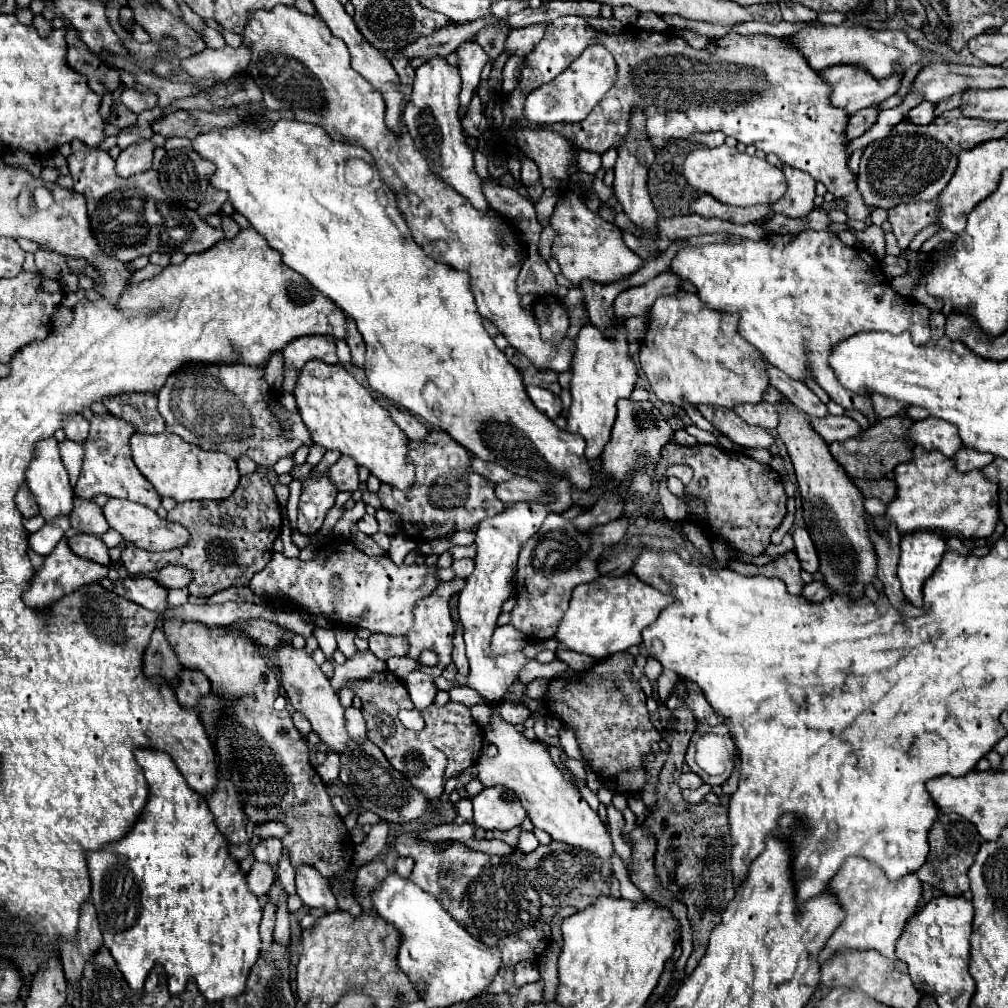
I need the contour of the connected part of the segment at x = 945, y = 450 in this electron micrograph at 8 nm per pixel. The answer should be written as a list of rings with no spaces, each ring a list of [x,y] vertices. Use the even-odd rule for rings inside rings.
[[[930,417],[916,421],[910,427],[908,439],[926,451],[940,451],[946,457],[952,457],[954,451],[962,447],[962,443],[958,443],[958,429],[952,423],[942,423],[942,419]]]

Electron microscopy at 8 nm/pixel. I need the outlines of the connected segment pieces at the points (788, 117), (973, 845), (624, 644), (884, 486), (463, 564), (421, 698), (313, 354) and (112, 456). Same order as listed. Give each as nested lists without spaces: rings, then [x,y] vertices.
[[[576,15],[556,19],[550,25],[546,25],[546,33],[544,33],[542,41],[524,57],[526,61],[522,67],[522,75],[520,75],[514,91],[510,95],[506,95],[506,99],[502,99],[502,103],[504,103],[502,105],[504,121],[500,125],[502,145],[516,147],[516,139],[510,135],[510,129],[520,129],[520,127],[526,129],[526,125],[530,125],[530,123],[524,123],[526,117],[522,115],[522,103],[524,103],[526,95],[532,93],[534,89],[550,83],[556,75],[560,75],[560,71],[564,71],[592,43],[606,47],[616,59],[618,77],[616,77],[614,87],[608,91],[608,93],[614,93],[614,103],[608,103],[606,99],[602,99],[584,121],[556,123],[556,125],[548,127],[548,129],[560,133],[562,137],[566,137],[574,147],[584,149],[586,139],[588,139],[588,143],[592,141],[592,145],[588,145],[590,149],[584,149],[584,151],[604,153],[612,147],[614,149],[620,147],[630,133],[628,123],[632,119],[632,109],[638,107],[646,115],[646,137],[654,149],[662,149],[668,143],[686,139],[694,133],[722,131],[724,135],[736,137],[744,145],[754,145],[758,151],[774,153],[784,163],[810,173],[816,181],[824,183],[826,189],[832,195],[836,195],[836,199],[840,195],[844,195],[848,201],[846,215],[850,219],[864,221],[866,217],[870,217],[872,209],[862,203],[862,197],[858,195],[858,189],[856,189],[856,177],[850,173],[848,161],[844,155],[846,143],[842,143],[842,127],[846,127],[848,115],[842,109],[832,107],[830,89],[826,87],[826,83],[822,83],[818,73],[810,69],[806,59],[802,59],[802,55],[798,55],[798,51],[790,51],[790,47],[782,47],[782,43],[774,43],[774,37],[768,37],[768,35],[742,37],[742,35],[730,33],[724,39],[712,41],[712,45],[708,49],[698,51],[674,33],[650,33],[650,31],[640,31],[640,29],[632,27],[620,35],[610,35],[610,33],[588,27],[586,21]]]
[[[948,813],[948,815],[938,815],[938,819],[934,821],[930,835],[928,835],[928,843],[930,843],[930,853],[926,863],[916,871],[916,877],[922,883],[928,883],[940,891],[944,891],[946,895],[962,895],[964,891],[970,889],[970,879],[968,879],[968,869],[974,863],[974,857],[982,845],[982,837],[978,835],[976,827],[966,821],[964,817],[956,815],[956,813]]]
[[[632,573],[622,577],[598,577],[592,583],[578,585],[572,593],[570,607],[562,617],[556,639],[566,645],[566,649],[590,655],[592,659],[606,659],[614,653],[626,651],[642,643],[642,629],[658,619],[658,613],[670,605],[674,599],[658,589],[642,583]]]
[[[854,479],[854,485],[858,485],[864,495],[876,497],[882,503],[890,503],[890,499],[894,499],[896,495],[896,485],[890,479],[874,479],[874,481]]]
[[[460,559],[460,561],[454,561],[454,563],[452,563],[452,569],[454,569],[456,577],[466,579],[466,577],[472,573],[472,569],[474,569],[474,559]]]
[[[412,671],[404,683],[406,683],[406,689],[408,689],[410,699],[416,709],[424,709],[424,707],[432,705],[438,689],[434,687],[434,681],[430,675],[426,675],[422,671]]]
[[[312,335],[312,337],[298,337],[282,351],[284,353],[284,367],[302,371],[310,359],[320,359],[324,363],[338,363],[334,337],[330,335]]]
[[[94,415],[90,421],[90,435],[84,443],[84,465],[82,473],[76,483],[76,497],[80,499],[92,499],[94,495],[108,495],[108,497],[122,497],[136,501],[148,509],[160,507],[160,495],[154,491],[154,487],[146,481],[146,477],[138,471],[130,457],[130,445],[128,439],[134,435],[134,427],[130,427],[126,421],[106,415],[98,417]]]

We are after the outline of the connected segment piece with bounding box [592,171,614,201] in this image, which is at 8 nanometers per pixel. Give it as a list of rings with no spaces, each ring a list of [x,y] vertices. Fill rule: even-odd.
[[[600,171],[600,173],[596,173],[595,175],[596,181],[594,181],[594,185],[592,185],[592,191],[594,191],[594,193],[600,197],[600,201],[608,201],[608,199],[614,195],[614,191],[602,183],[604,171]]]

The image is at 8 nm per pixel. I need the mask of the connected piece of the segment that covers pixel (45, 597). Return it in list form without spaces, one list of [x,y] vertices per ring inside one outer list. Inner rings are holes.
[[[62,539],[58,543],[58,547],[54,547],[54,551],[44,559],[44,565],[34,573],[32,579],[32,587],[30,591],[24,595],[24,603],[30,605],[34,611],[46,611],[48,607],[52,607],[54,603],[58,603],[62,597],[74,593],[76,589],[80,589],[86,583],[98,583],[106,577],[108,567],[92,563],[88,559],[82,559],[78,555],[74,555],[68,547],[68,541]]]

